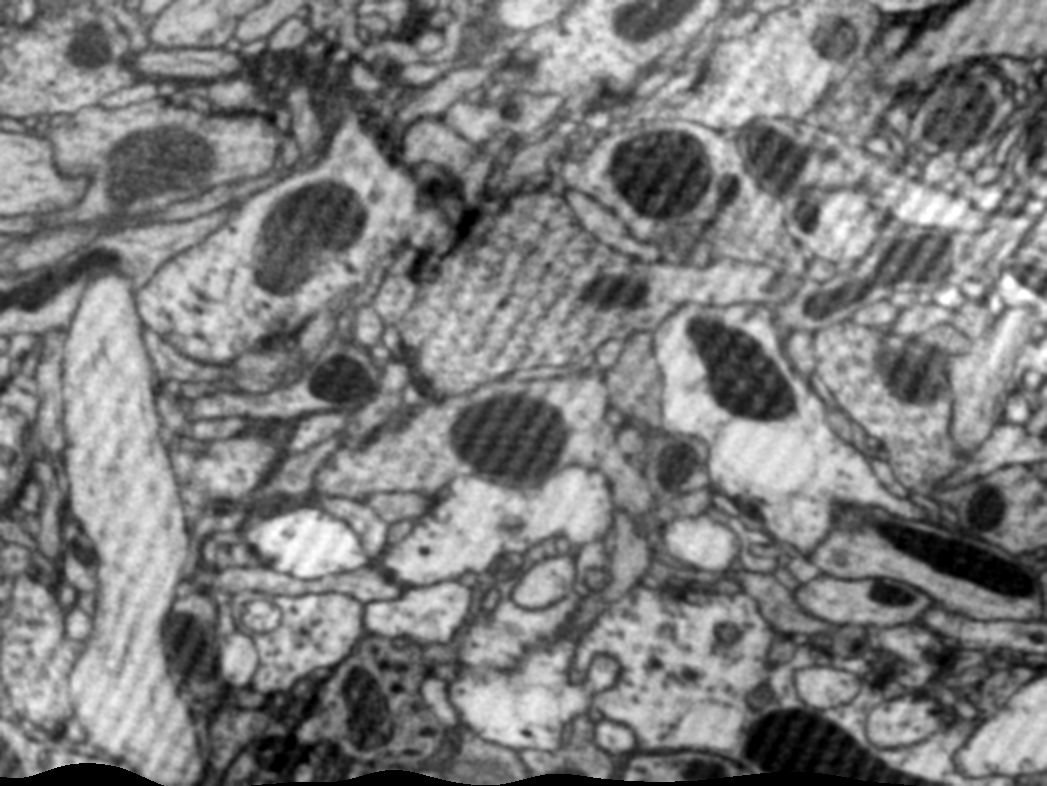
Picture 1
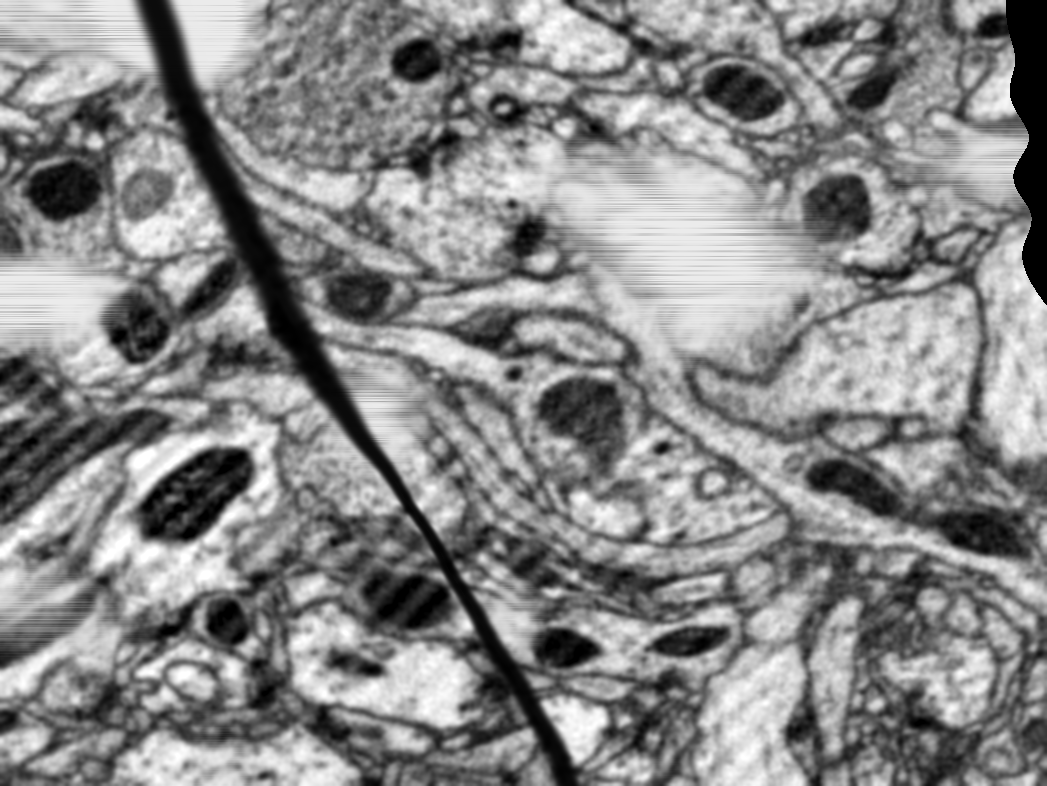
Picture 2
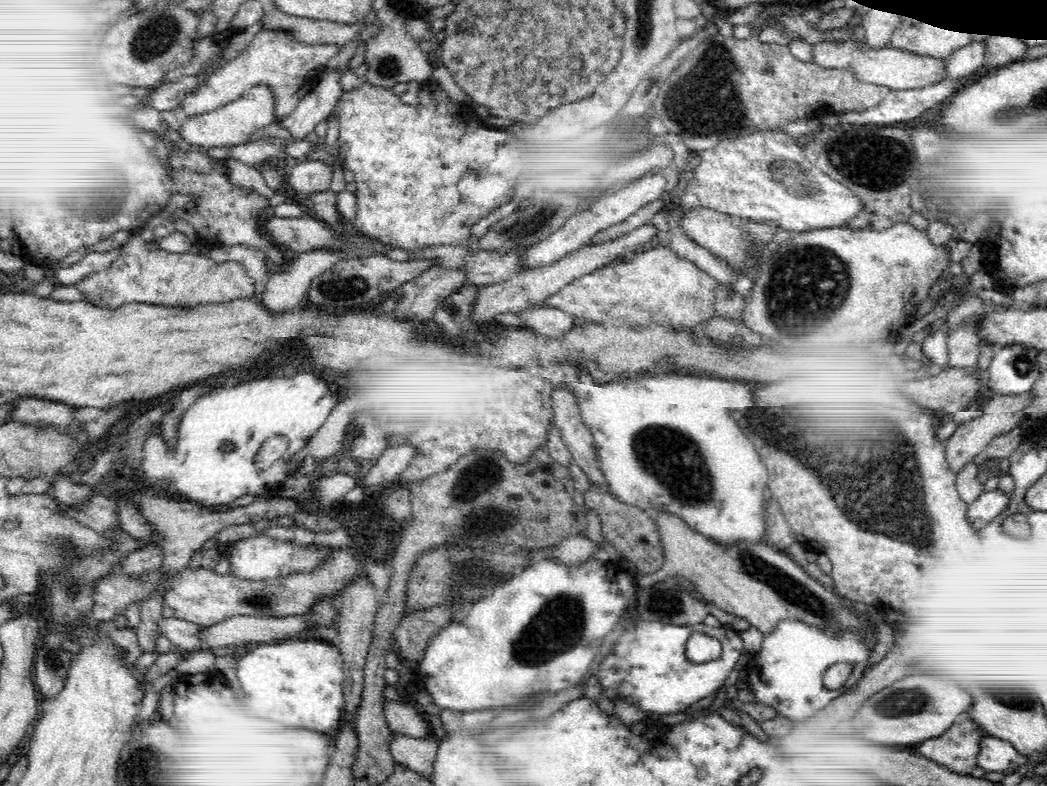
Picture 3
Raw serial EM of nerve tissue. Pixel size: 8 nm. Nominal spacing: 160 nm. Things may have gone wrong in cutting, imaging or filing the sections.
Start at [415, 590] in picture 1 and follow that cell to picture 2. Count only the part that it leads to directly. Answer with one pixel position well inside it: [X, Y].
[566, 730]

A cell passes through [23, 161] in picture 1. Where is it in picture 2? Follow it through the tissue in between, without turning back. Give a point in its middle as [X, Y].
[912, 358]

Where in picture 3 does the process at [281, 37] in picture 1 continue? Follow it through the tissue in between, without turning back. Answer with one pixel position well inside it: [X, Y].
[313, 177]

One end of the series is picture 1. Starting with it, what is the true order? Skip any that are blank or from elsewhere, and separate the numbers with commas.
1, 2, 3

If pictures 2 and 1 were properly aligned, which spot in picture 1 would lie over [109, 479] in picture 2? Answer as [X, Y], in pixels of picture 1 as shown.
[808, 359]

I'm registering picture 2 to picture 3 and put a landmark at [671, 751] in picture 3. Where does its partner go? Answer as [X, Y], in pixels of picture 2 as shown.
[210, 774]

